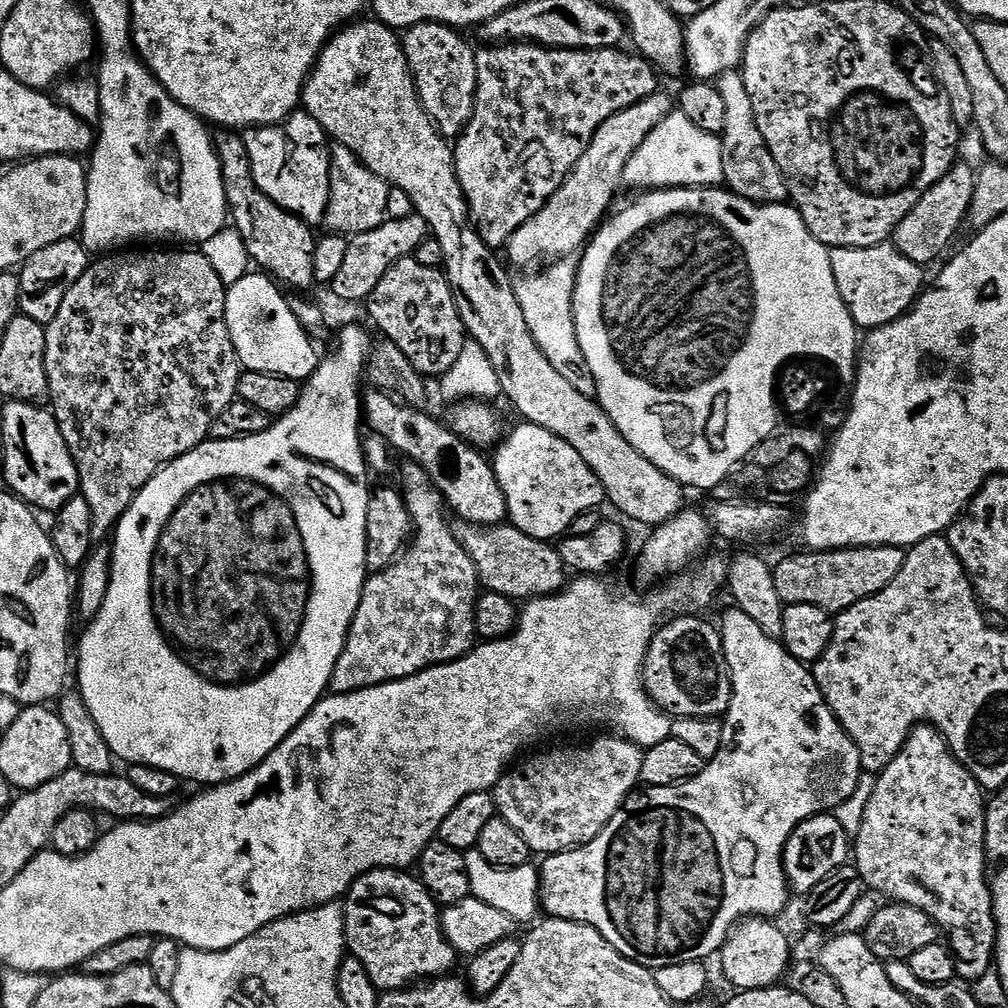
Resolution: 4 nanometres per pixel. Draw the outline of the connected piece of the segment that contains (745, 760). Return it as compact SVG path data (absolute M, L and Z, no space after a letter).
M729 608L729 612L718 620L728 670L732 673L732 701L722 720L724 737L720 753L713 760L707 761L703 770L684 784L650 788L643 793L645 796L636 794L625 800L620 812L610 818L607 826L590 843L547 857L543 861L544 868L539 869L542 908L549 917L573 920L598 930L598 934L602 934L602 938L606 938L606 942L610 942L610 946L614 946L618 954L638 962L643 968L655 970L662 966L678 966L678 962L707 961L707 956L715 957L719 953L728 940L728 935L740 921L749 918L776 918L787 906L788 896L790 897L788 875L784 872L784 848L794 830L812 816L831 813L842 802L846 802L846 798L854 794L862 775L860 752L856 743L844 733L844 727L838 723L836 715L824 701L824 696L816 685L813 669L794 659L781 641L767 637L762 627L740 608Z

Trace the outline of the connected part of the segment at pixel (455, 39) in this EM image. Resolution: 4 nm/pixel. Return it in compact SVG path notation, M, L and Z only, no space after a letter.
M434 22L415 24L402 36L406 62L416 83L418 98L426 114L445 138L459 137L464 127L472 121L476 109L477 49L471 48L460 36L463 35L450 25Z

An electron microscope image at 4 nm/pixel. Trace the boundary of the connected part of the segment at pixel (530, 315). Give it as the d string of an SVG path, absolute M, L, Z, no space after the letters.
M572 258L549 263L543 270L529 275L532 276L529 280L517 279L516 293L522 314L526 314L526 326L530 326L530 334L534 334L534 342L538 342L542 354L550 358L550 366L554 366L554 370L558 370L558 374L562 374L562 378L566 378L566 382L578 390L578 394L595 397L594 374L586 362L586 354L582 354L582 346L578 346L572 309L577 269L577 261Z

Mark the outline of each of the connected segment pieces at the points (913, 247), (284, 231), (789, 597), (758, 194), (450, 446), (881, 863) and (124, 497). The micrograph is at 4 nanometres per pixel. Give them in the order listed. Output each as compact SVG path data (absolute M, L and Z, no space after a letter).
M957 162L951 170L898 222L898 226L892 231L890 243L897 248L910 262L921 266L928 266L931 260L936 260L948 248L948 243L956 236L956 231L965 227L970 202L974 198L974 186L976 185L976 172L968 164Z
M220 130L215 133L214 143L220 159L230 220L246 242L249 261L255 267L257 264L260 267L257 269L263 270L285 289L313 287L316 284L314 250L318 239L317 233L312 233L315 232L313 225L278 206L258 190L243 135L232 130Z
M894 546L841 548L838 552L804 550L801 556L788 556L785 560L775 561L772 570L774 590L778 590L778 596L785 606L809 604L829 614L839 614L886 590L886 586L898 578L898 570L902 570L905 555L905 549Z
M743 71L723 72L715 85L718 94L722 94L722 99L726 102L726 130L722 137L724 184L735 196L746 198L755 204L785 203L789 199L788 181L784 179L778 162L774 162L774 154L770 154L766 138L762 138L762 130L758 130Z
M372 390L363 397L362 416L372 427L371 431L377 436L381 436L387 441L390 448L397 453L400 452L413 464L419 464L427 472L432 484L443 494L447 507L453 513L457 512L459 518L465 524L474 524L478 528L495 528L497 524L505 523L508 520L508 507L506 506L506 494L502 494L502 486L496 477L496 469L493 461L488 460L483 451L472 447L458 433L452 431L447 423L439 424L432 416L427 416L427 411L411 408L408 404L401 404L395 396L388 395L387 392Z
M917 726L901 752L879 773L874 794L866 802L866 814L862 814L862 826L854 838L854 867L860 871L865 889L884 895L885 901L918 906L918 910L930 914L946 933L957 977L964 982L975 982L993 971L996 958L992 890L989 877L984 877L985 811L986 796L980 784L956 761L943 736L931 726Z
M129 251L127 254L108 254L97 259L100 260L97 264L96 261L89 263L82 278L78 278L66 298L62 298L62 310L58 310L54 322L46 325L47 399L52 400L50 411L62 430L62 438L66 438L66 446L80 475L79 495L84 496L90 506L92 542L96 546L103 545L109 539L110 533L132 505L133 498L142 491L146 482L150 482L150 478L157 476L167 464L172 464L209 439L214 422L237 399L240 390L242 365L228 329L228 288L222 278L214 274L214 266L206 262L203 251L172 251L176 252Z

